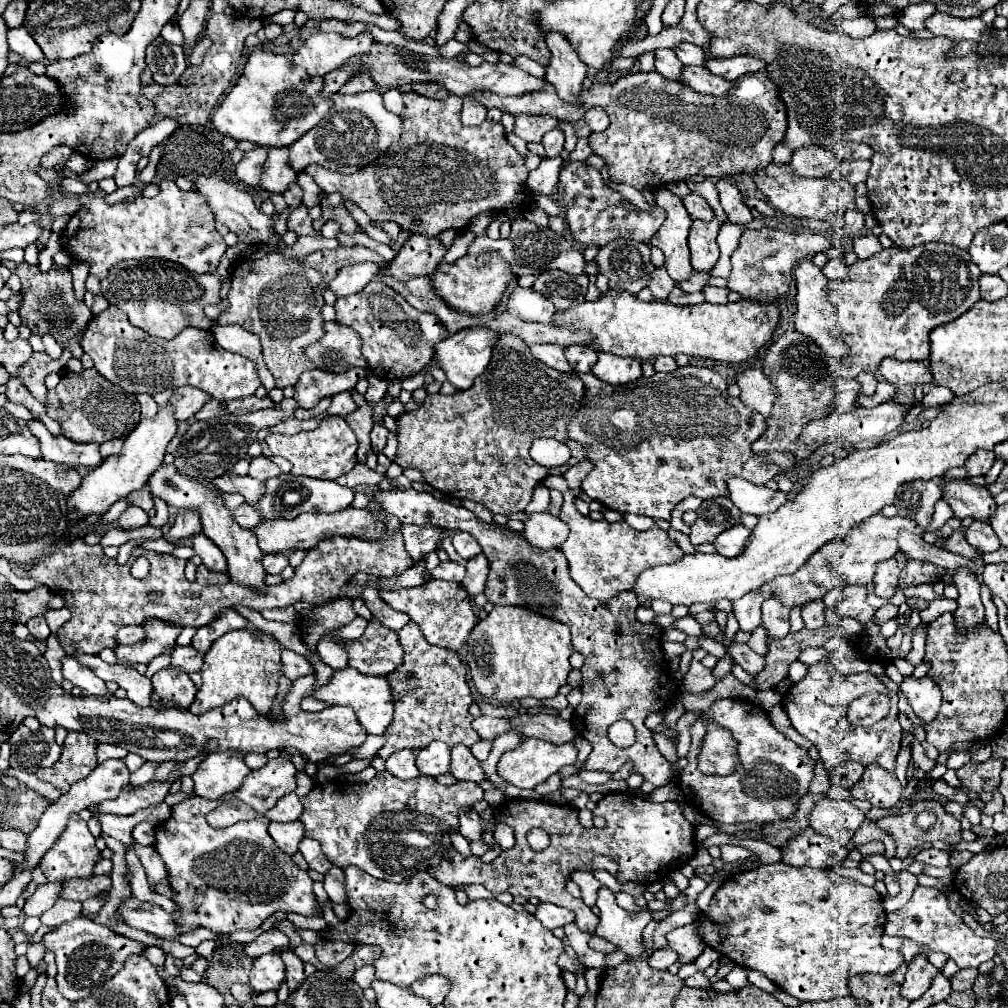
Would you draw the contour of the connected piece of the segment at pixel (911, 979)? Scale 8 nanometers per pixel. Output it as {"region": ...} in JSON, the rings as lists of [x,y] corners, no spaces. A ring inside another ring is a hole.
{"region":[[[916,956],[908,964],[908,972],[906,972],[906,978],[900,986],[900,994],[910,1002],[918,1000],[930,988],[930,982],[936,974],[938,974],[938,970],[926,958]]]}

